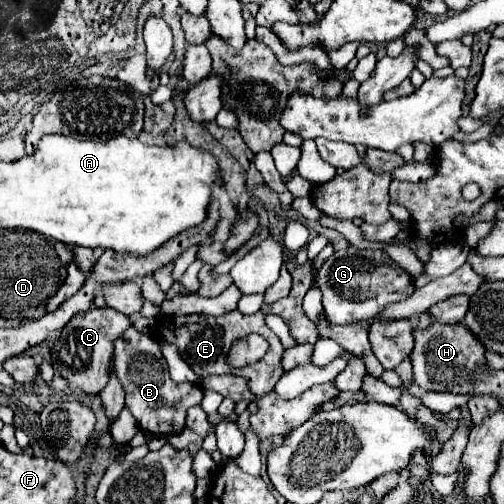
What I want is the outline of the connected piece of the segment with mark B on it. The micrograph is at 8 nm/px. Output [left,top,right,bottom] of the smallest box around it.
[114,326,202,436]

